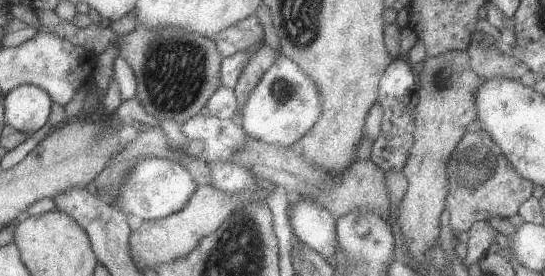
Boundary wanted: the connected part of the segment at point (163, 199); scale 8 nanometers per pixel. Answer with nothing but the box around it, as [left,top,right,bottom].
[113,158,201,220]

